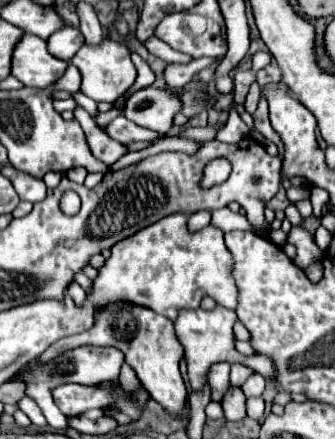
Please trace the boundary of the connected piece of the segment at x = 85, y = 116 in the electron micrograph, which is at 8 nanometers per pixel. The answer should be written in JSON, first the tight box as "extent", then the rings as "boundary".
{"extent":[75,107,129,165],"boundary":[[[77,107],[77,109],[75,109],[75,119],[81,123],[81,127],[83,127],[83,131],[85,131],[85,137],[87,137],[87,141],[89,141],[89,147],[91,147],[93,155],[95,155],[97,159],[101,159],[103,163],[113,165],[113,163],[119,161],[125,153],[129,153],[129,149],[127,149],[123,143],[111,139],[111,137],[93,121],[93,117],[91,117],[83,107]]]}

